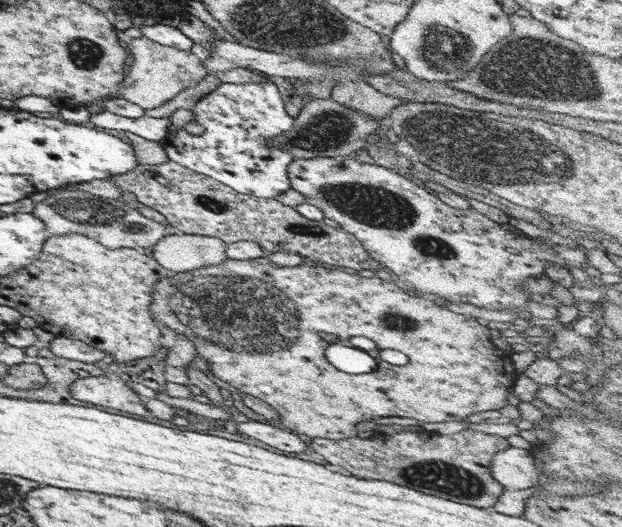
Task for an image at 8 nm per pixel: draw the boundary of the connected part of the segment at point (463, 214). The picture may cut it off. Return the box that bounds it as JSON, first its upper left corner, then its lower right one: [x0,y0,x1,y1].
[286,155,591,311]

